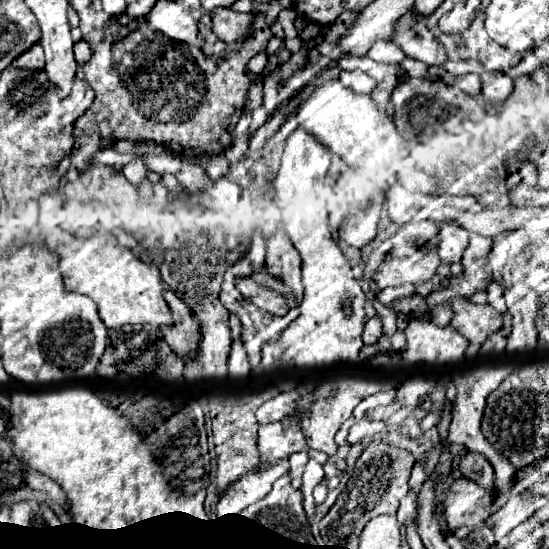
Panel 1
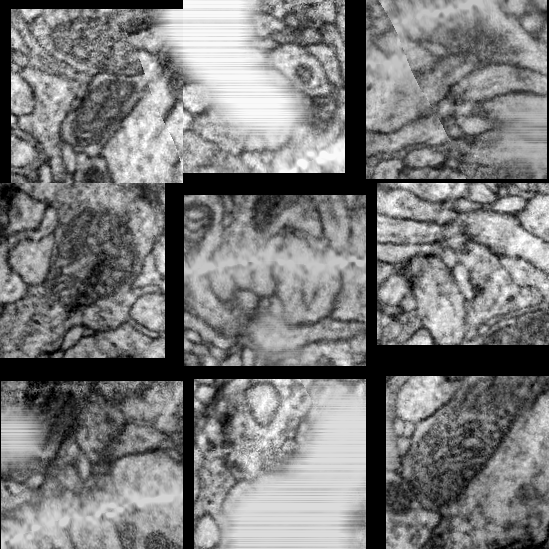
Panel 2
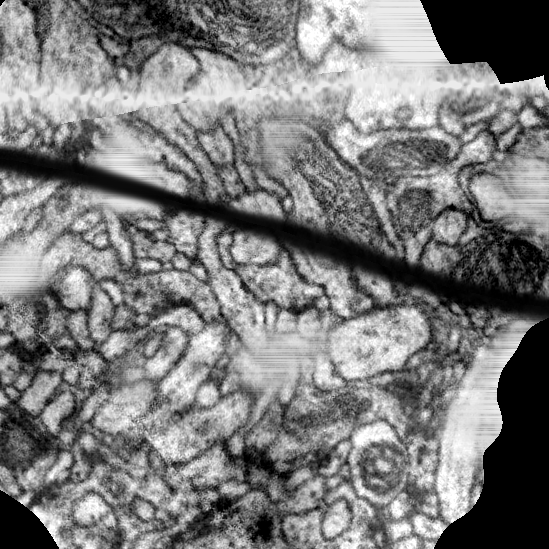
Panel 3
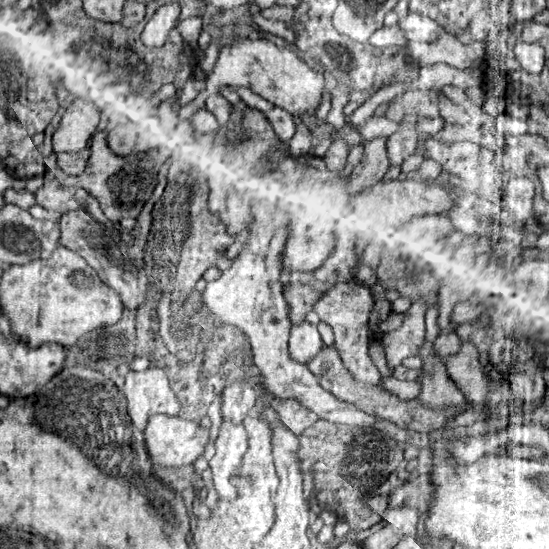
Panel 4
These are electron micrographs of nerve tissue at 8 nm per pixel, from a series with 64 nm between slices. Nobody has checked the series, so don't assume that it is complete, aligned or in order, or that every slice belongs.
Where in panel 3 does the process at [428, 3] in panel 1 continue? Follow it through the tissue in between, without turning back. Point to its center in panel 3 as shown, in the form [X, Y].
[423, 527]

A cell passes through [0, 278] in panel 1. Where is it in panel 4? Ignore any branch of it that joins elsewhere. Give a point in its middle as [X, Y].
[18, 371]

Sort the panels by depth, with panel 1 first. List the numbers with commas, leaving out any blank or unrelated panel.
1, 2, 3, 4

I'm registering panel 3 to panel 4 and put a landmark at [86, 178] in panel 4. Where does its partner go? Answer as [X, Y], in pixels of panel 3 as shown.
[447, 180]

